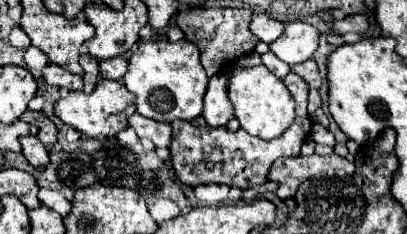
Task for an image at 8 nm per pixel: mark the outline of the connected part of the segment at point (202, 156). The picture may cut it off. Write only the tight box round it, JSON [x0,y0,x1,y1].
[171,72,311,190]

